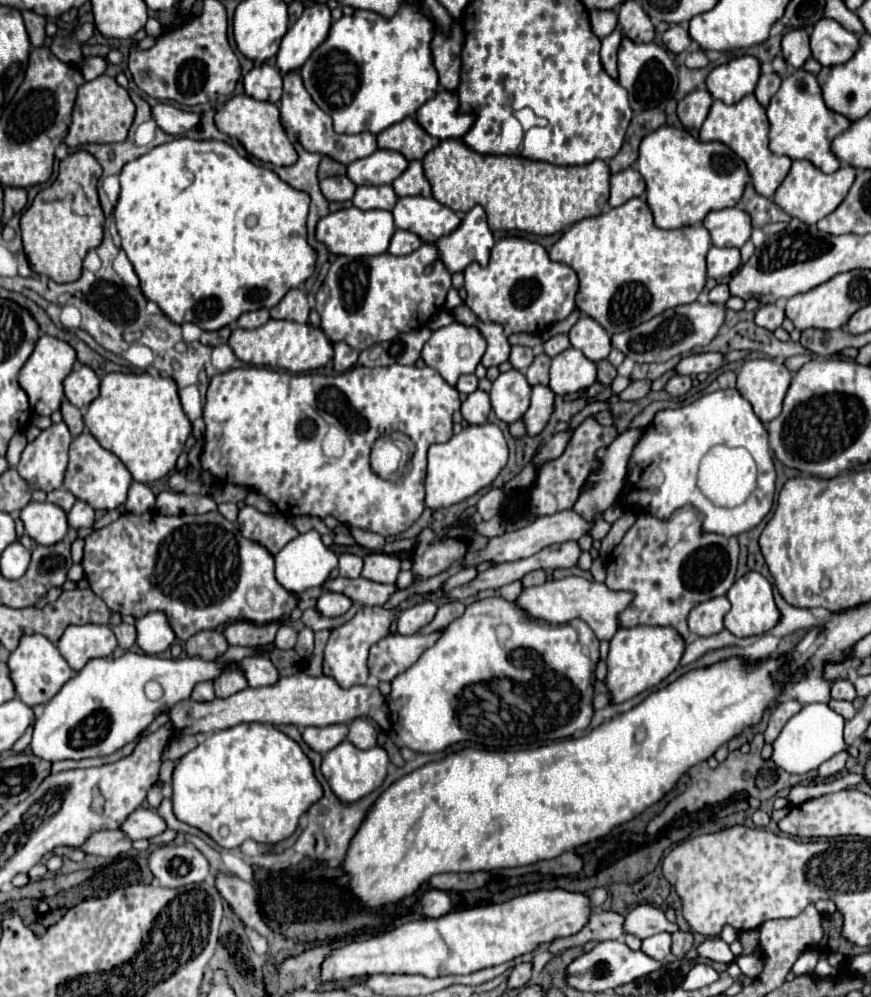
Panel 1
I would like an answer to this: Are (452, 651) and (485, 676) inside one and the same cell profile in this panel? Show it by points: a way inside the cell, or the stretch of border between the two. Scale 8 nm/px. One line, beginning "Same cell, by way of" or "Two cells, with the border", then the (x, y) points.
Same cell, by way of (457, 657)

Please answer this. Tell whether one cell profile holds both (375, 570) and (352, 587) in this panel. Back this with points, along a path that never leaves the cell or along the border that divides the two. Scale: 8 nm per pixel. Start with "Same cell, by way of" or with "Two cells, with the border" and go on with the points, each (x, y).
Two cells, with the border (361, 577), (367, 578), (368, 580), (372, 580), (372, 582), (379, 582), (380, 584), (395, 585)

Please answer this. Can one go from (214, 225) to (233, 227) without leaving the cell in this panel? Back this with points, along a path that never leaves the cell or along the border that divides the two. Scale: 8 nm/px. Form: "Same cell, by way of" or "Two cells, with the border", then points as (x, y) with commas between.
Same cell, by way of (222, 229)

